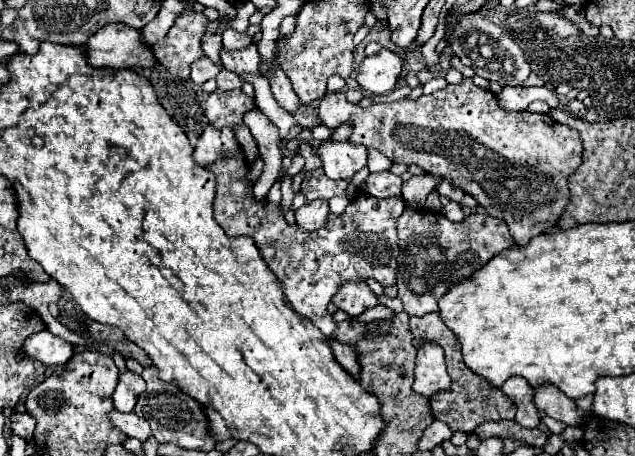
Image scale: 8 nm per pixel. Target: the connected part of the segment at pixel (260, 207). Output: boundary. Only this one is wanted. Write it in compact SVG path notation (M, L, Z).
M221 175L217 177L217 195L215 195L215 219L227 233L227 237L241 237L247 235L255 241L261 257L269 265L269 269L281 279L281 289L285 291L287 301L291 307L305 319L309 319L313 325L317 325L327 337L337 329L337 323L327 311L327 303L337 293L337 287L341 281L357 281L365 277L377 279L383 287L397 283L397 257L399 257L399 245L397 245L397 219L401 217L405 209L405 201L401 196L378 199L371 195L357 195L345 209L343 215L335 217L329 215L327 225L323 229L317 229L313 233L303 231L297 225L287 225L283 215L279 213L279 205L273 205L269 201L253 201L251 197L251 185L247 185L245 175Z

